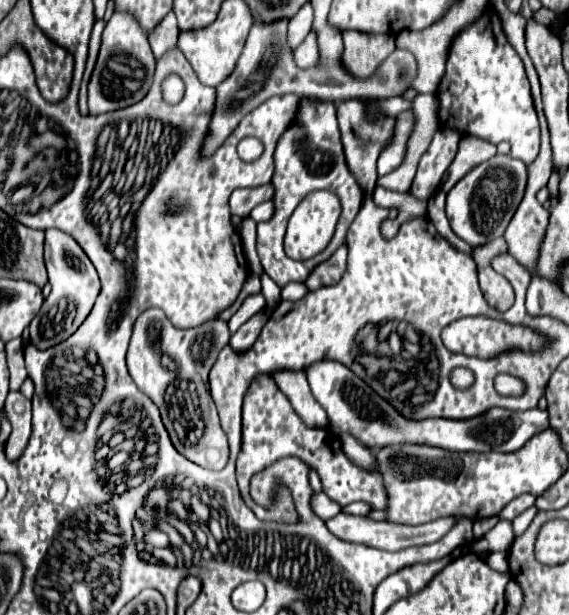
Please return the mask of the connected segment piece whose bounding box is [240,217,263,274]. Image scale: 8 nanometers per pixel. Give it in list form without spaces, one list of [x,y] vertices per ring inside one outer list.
[[[251,217],[242,220],[240,238],[242,239],[243,252],[249,264],[249,270],[261,274],[263,268],[256,252],[257,223]]]

